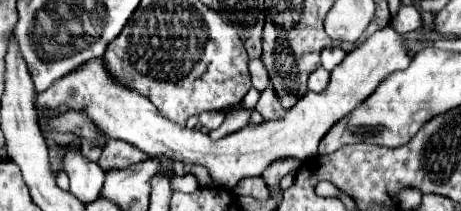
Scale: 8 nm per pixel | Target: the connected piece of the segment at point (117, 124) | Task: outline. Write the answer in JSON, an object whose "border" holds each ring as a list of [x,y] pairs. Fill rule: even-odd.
{"border":[[[390,25],[376,31],[370,39],[366,39],[360,47],[346,55],[346,59],[332,71],[330,85],[324,93],[308,91],[296,107],[288,109],[284,119],[280,121],[262,121],[260,125],[246,125],[244,129],[226,135],[218,141],[212,141],[200,129],[186,129],[170,119],[162,117],[160,111],[140,93],[132,93],[132,89],[120,89],[120,85],[112,85],[112,77],[108,77],[102,59],[88,61],[84,69],[70,73],[64,81],[56,81],[52,89],[40,93],[36,97],[38,117],[56,117],[56,113],[64,113],[70,109],[86,109],[88,117],[100,125],[100,129],[110,139],[126,141],[150,157],[168,157],[172,161],[204,165],[216,187],[232,191],[236,183],[244,177],[262,175],[268,163],[280,157],[298,157],[310,159],[318,155],[320,139],[336,125],[342,117],[354,111],[364,99],[368,99],[374,89],[394,71],[404,71],[410,65],[408,51],[404,47],[404,37],[396,33]]]}

